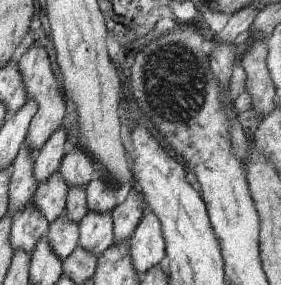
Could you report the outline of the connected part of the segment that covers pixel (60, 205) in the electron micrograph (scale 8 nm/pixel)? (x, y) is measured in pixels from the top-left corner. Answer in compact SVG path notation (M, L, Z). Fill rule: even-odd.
M59 170L49 176L49 180L43 180L43 184L38 184L31 203L41 212L41 216L52 223L57 220L66 209L66 198L68 189L65 180L61 178Z

